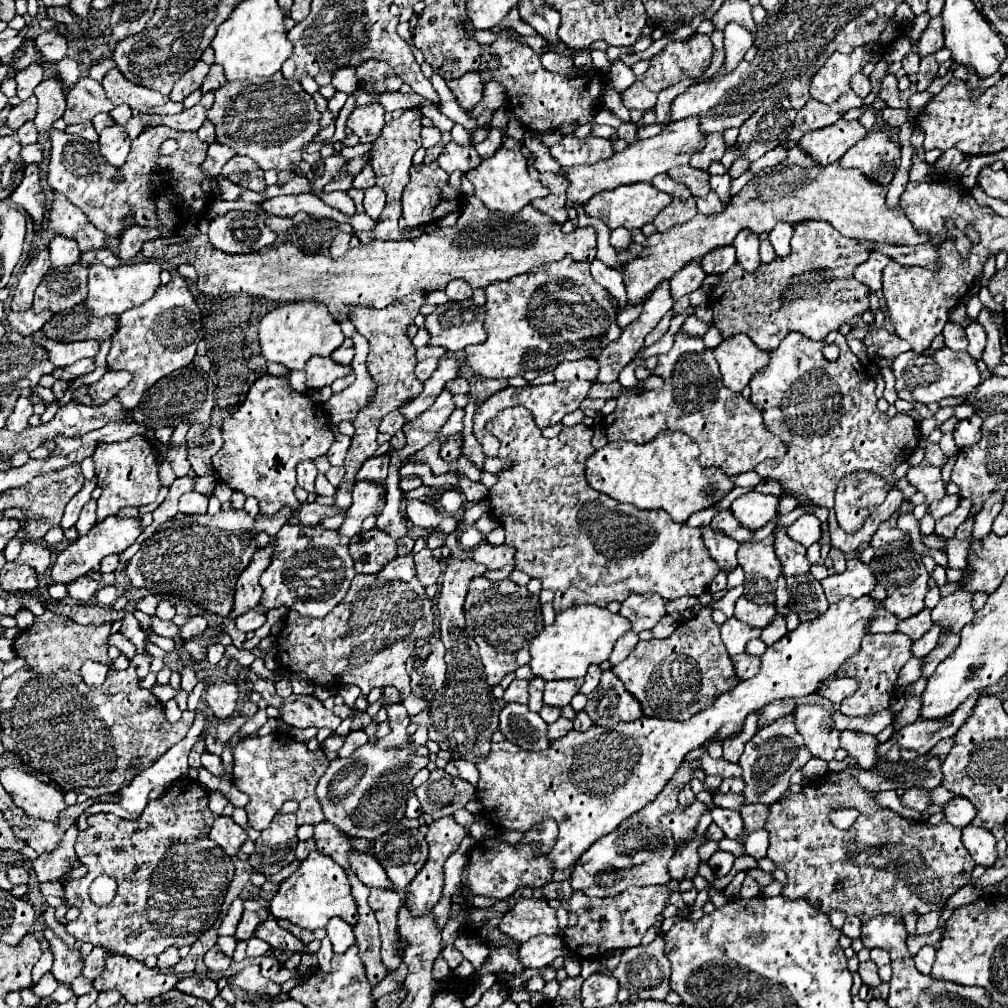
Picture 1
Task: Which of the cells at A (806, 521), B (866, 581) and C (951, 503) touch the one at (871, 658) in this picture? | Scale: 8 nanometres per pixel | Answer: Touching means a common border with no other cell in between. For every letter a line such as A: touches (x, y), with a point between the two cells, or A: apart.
A: apart
B: apart
C: apart

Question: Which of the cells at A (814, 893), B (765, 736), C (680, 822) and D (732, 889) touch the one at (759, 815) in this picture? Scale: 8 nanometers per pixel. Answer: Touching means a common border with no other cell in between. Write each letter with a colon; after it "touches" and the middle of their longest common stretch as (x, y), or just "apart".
A: touches (768, 815)
B: touches (757, 803)
C: apart
D: apart

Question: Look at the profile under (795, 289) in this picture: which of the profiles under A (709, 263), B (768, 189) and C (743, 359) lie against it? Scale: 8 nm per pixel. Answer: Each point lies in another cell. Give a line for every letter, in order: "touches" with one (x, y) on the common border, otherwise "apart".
A: touches (728, 270)
B: touches (836, 229)
C: touches (750, 339)

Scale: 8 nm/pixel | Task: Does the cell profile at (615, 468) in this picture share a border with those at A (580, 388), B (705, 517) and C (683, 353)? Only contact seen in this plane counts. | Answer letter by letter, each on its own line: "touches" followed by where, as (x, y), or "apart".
A: apart
B: touches (698, 511)
C: touches (688, 437)

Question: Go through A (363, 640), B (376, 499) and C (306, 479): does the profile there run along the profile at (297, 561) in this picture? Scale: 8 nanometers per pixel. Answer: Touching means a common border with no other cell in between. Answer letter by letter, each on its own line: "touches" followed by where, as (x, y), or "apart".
A: touches (330, 610)
B: touches (342, 535)
C: apart

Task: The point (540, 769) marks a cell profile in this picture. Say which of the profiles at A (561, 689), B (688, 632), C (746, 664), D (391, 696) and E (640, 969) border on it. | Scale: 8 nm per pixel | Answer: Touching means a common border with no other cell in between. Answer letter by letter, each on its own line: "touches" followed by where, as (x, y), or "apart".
A: apart
B: touches (697, 711)
C: touches (756, 674)
D: apart
E: apart

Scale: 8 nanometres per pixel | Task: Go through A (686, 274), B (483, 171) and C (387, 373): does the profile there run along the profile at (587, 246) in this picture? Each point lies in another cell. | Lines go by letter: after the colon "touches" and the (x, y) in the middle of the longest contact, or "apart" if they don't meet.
A: apart
B: touches (498, 210)
C: touches (387, 305)

